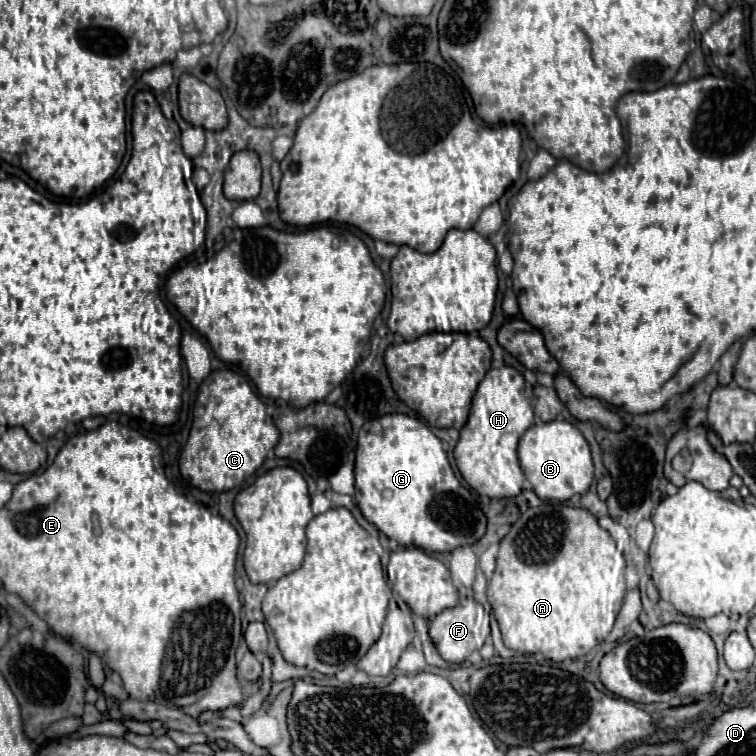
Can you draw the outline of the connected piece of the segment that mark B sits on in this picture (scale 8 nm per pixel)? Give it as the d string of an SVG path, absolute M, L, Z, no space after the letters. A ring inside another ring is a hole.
M565 420L537 422L519 440L519 462L533 490L543 500L565 502L573 494L583 494L593 482L593 460L581 430Z

